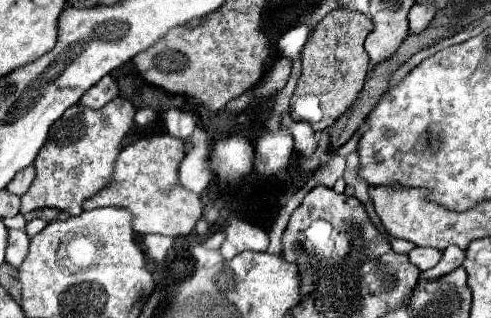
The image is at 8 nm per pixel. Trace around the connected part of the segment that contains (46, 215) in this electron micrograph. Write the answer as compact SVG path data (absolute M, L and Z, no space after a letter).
M36 209L36 211L32 211L32 213L26 213L24 215L24 219L26 221L32 221L32 219L36 219L36 217L40 217L40 219L44 219L44 221L54 221L56 217L58 217L58 209Z

